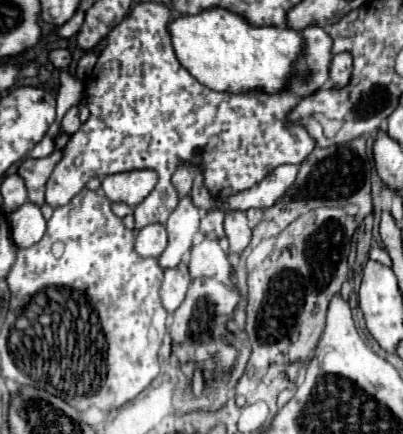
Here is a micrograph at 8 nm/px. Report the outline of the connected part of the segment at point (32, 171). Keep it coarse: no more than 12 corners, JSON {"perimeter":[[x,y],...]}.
{"perimeter":[[62,152],[26,158],[18,174],[26,180],[28,200],[44,202],[46,178]]}

